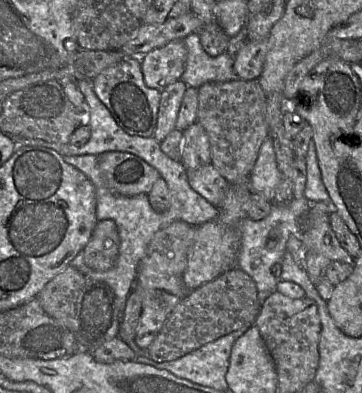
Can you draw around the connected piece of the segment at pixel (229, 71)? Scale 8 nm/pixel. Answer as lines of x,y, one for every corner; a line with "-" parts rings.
192,33
184,38
187,60
181,80
187,87
198,89
207,82
228,82
236,80
235,57
227,51
212,57
203,48
200,33

